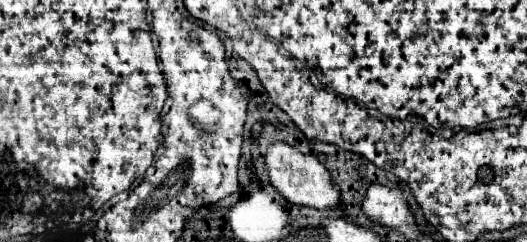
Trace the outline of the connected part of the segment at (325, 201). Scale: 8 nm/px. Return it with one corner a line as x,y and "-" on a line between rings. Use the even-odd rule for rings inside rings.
284,141
270,143
266,155
264,155
264,167
270,177
270,185
290,203
308,205
316,209
332,209
340,203
340,191
332,187
328,169
314,157
300,153
294,145
288,145

